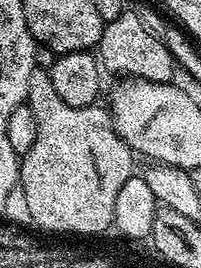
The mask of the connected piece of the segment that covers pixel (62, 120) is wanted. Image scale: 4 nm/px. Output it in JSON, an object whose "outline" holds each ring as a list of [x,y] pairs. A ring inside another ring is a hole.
{"outline":[[[41,67],[33,69],[30,75],[26,104],[30,111],[34,111],[34,120],[38,122],[38,139],[34,139],[34,147],[30,147],[30,151],[23,154],[20,161],[18,188],[26,195],[26,207],[30,207],[32,216],[31,224],[56,235],[81,233],[84,237],[92,237],[95,233],[111,230],[118,191],[122,191],[122,183],[126,183],[126,179],[134,176],[134,154],[118,135],[111,112],[107,108],[100,109],[99,104],[70,107],[70,103],[65,103],[54,91],[54,83],[50,83],[47,68]]]}

